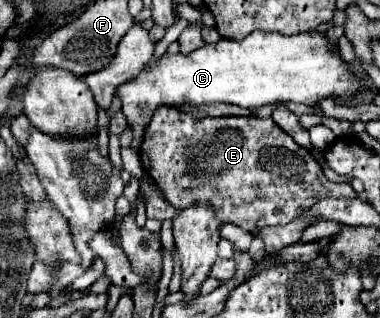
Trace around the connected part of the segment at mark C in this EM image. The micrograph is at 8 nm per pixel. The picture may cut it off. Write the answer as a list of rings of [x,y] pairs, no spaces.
[[[254,30],[242,42],[220,40],[206,44],[188,56],[164,54],[154,62],[150,70],[142,72],[136,80],[130,80],[118,88],[122,100],[122,112],[134,130],[132,148],[138,150],[142,134],[158,106],[180,104],[210,104],[228,102],[242,108],[258,108],[278,102],[300,102],[306,106],[318,106],[326,98],[340,98],[348,102],[360,90],[358,76],[342,60],[338,46],[330,42],[326,32],[308,30],[284,36],[280,32]]]

